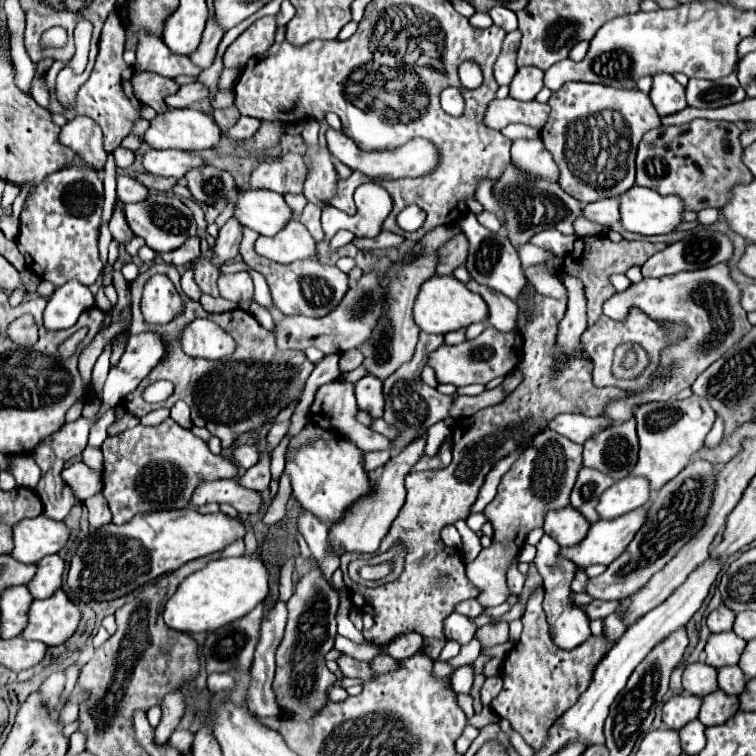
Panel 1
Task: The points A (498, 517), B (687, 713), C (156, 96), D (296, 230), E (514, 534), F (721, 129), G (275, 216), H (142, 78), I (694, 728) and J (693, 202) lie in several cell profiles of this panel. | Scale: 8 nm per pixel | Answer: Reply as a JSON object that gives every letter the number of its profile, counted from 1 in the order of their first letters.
{"A":1,"B":2,"C":3,"D":4,"E":1,"F":5,"G":6,"H":3,"I":7,"J":5}

